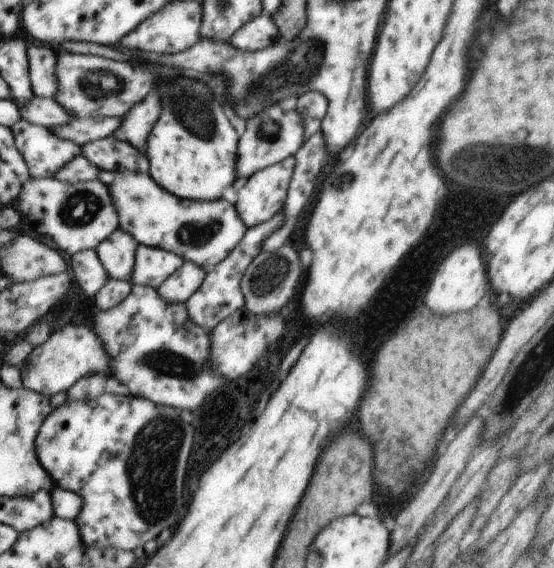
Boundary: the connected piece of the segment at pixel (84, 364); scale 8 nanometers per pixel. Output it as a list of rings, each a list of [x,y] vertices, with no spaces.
[[[62,323],[61,328],[56,328],[43,346],[37,346],[19,368],[23,387],[49,398],[66,392],[79,378],[87,374],[115,378],[111,370],[111,356],[109,352],[105,352],[101,336],[95,334],[94,328],[81,324]]]

